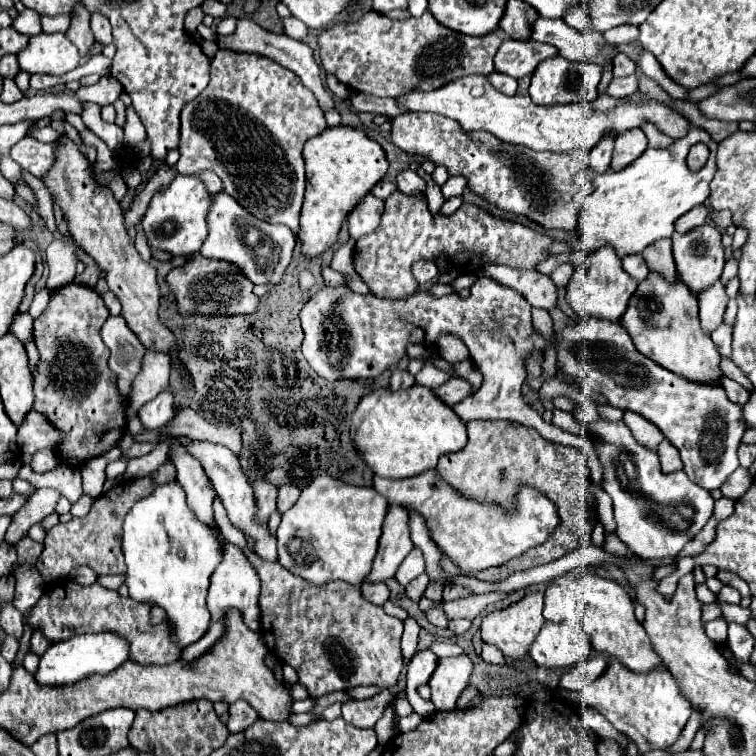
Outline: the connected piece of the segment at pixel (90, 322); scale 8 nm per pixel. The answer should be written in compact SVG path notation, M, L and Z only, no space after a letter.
M71 282L55 290L47 310L35 320L33 338L45 368L39 368L33 376L33 408L65 432L65 440L59 446L63 462L79 464L103 456L125 434L125 400L117 392L115 374L107 366L109 350L99 336L107 316L109 310L101 294L89 286Z

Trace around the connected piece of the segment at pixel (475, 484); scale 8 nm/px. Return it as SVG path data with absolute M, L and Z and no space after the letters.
M471 420L467 422L467 432L469 442L461 452L445 454L443 458L439 458L437 464L439 478L443 478L451 488L455 488L465 498L495 504L501 506L503 510L515 508L519 486L531 486L545 494L557 506L557 514L561 518L561 522L557 524L555 532L547 538L547 542L527 550L527 554L521 554L519 558L513 558L503 566L481 570L479 574L475 574L475 578L485 582L501 582L515 572L553 562L565 556L567 552L591 544L591 540L585 540L583 530L593 526L597 520L595 512L597 498L589 490L591 474L587 468L585 454L581 450L577 450L575 446L549 442L541 438L541 434L535 428L507 420Z

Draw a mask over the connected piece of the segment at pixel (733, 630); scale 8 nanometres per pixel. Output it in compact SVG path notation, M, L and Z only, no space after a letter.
M731 622L727 644L735 654L735 660L731 662L731 668L733 668L733 672L737 672L737 662L747 662L749 660L749 656L753 652L753 646L755 646L755 638L747 632L747 628L743 624Z

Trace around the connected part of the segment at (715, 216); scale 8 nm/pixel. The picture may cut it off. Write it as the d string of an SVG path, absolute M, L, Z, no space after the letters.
M729 210L711 212L711 220L713 220L713 224L715 224L719 230L721 230L721 228L727 228L727 226L733 224L733 220L731 220L731 212L729 212Z

